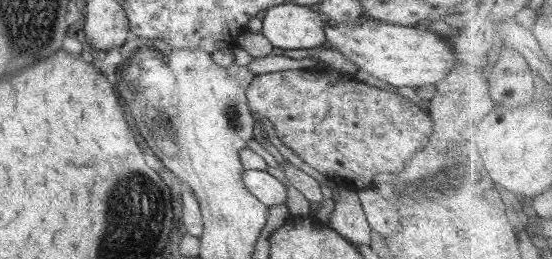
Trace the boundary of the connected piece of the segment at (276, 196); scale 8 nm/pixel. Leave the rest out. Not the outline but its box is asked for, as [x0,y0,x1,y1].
[243,169,287,207]

